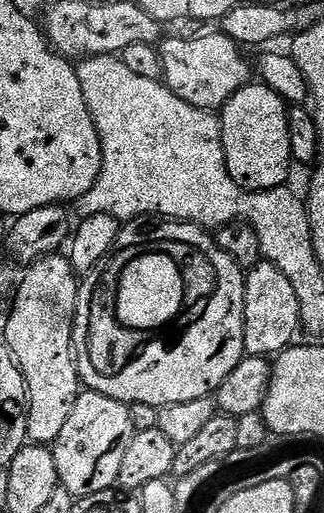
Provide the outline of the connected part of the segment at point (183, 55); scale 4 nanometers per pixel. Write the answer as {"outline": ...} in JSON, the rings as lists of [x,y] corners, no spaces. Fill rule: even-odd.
{"outline":[[[221,31],[207,33],[204,37],[191,37],[188,41],[183,37],[171,37],[167,42],[165,41],[158,46],[159,58],[163,64],[162,80],[167,88],[173,91],[173,95],[185,99],[185,103],[189,103],[198,109],[219,111],[236,91],[248,84],[247,61],[243,58],[244,50]]]}

